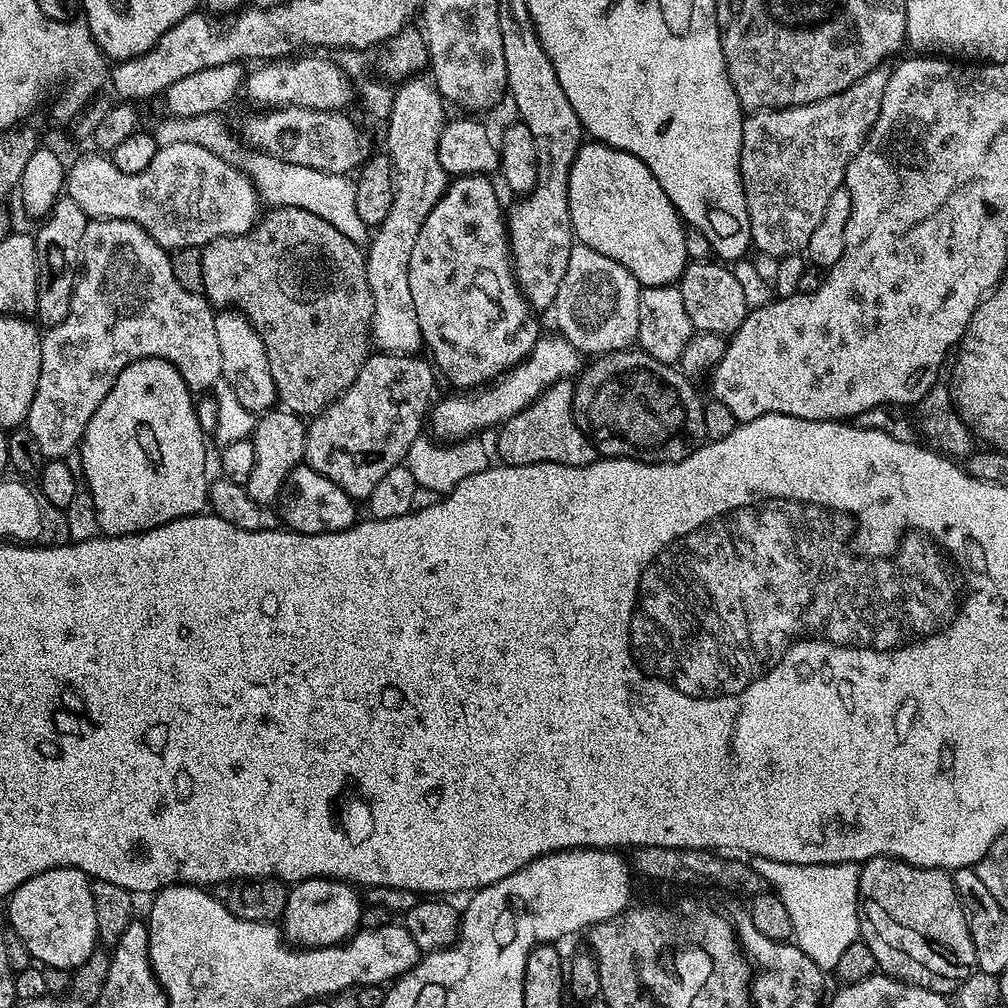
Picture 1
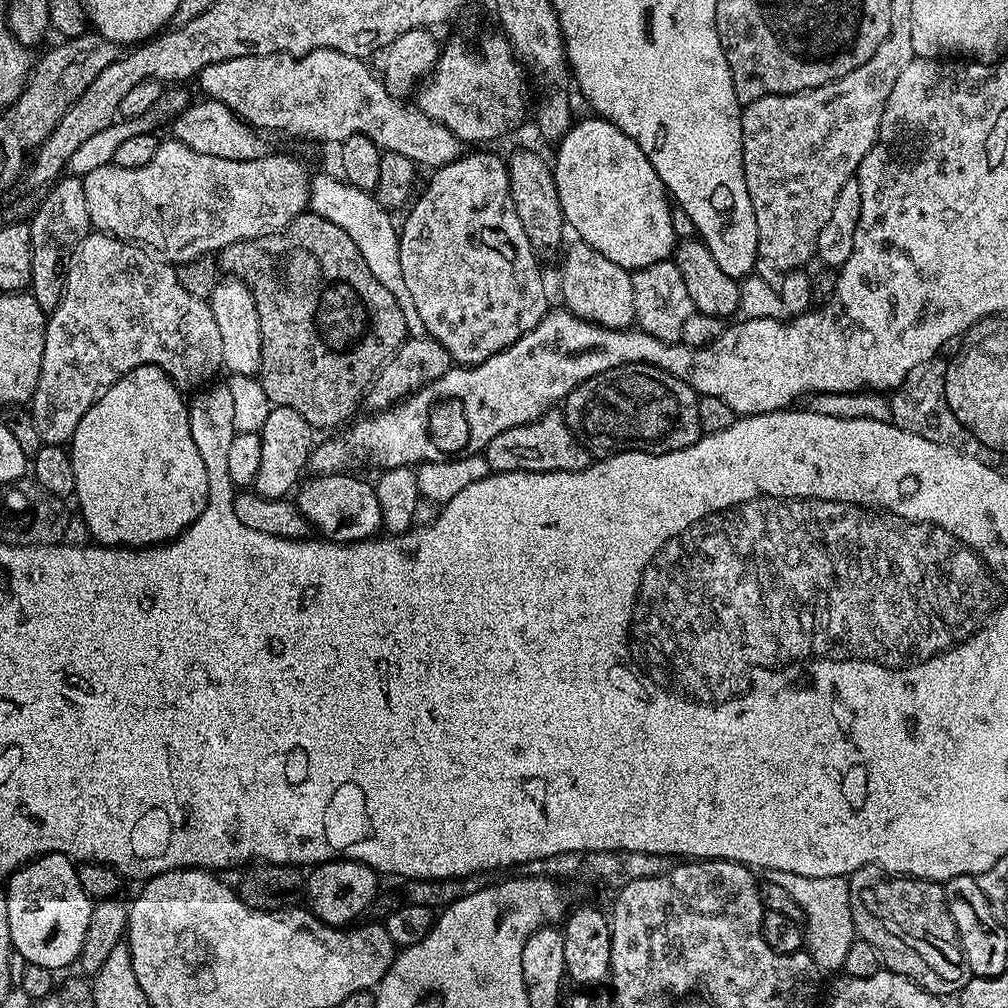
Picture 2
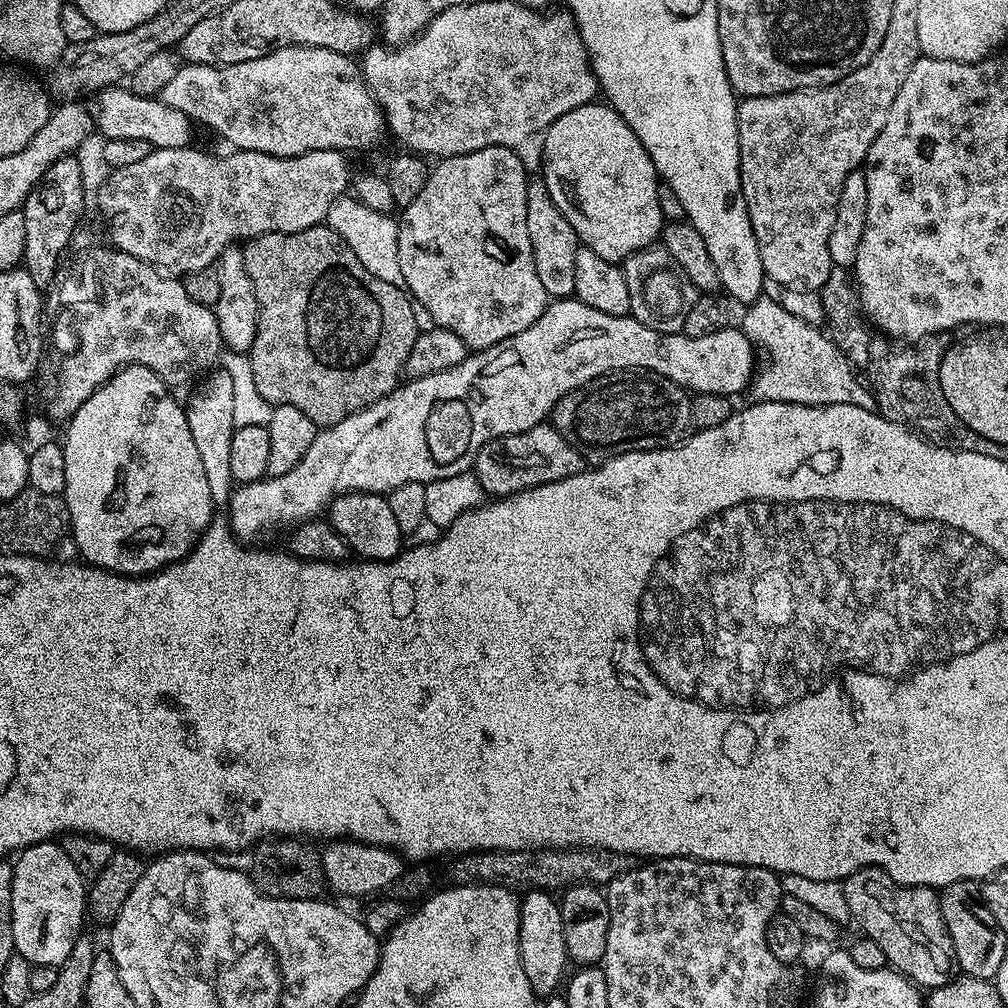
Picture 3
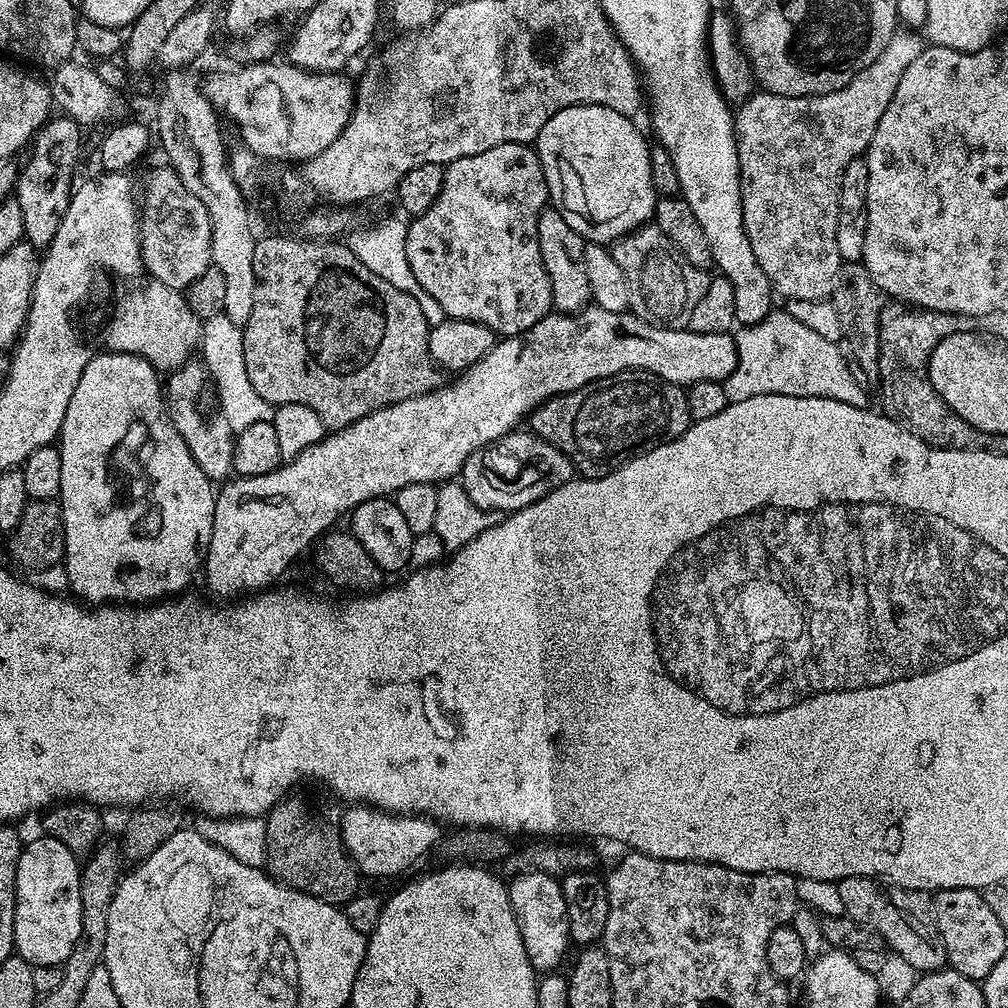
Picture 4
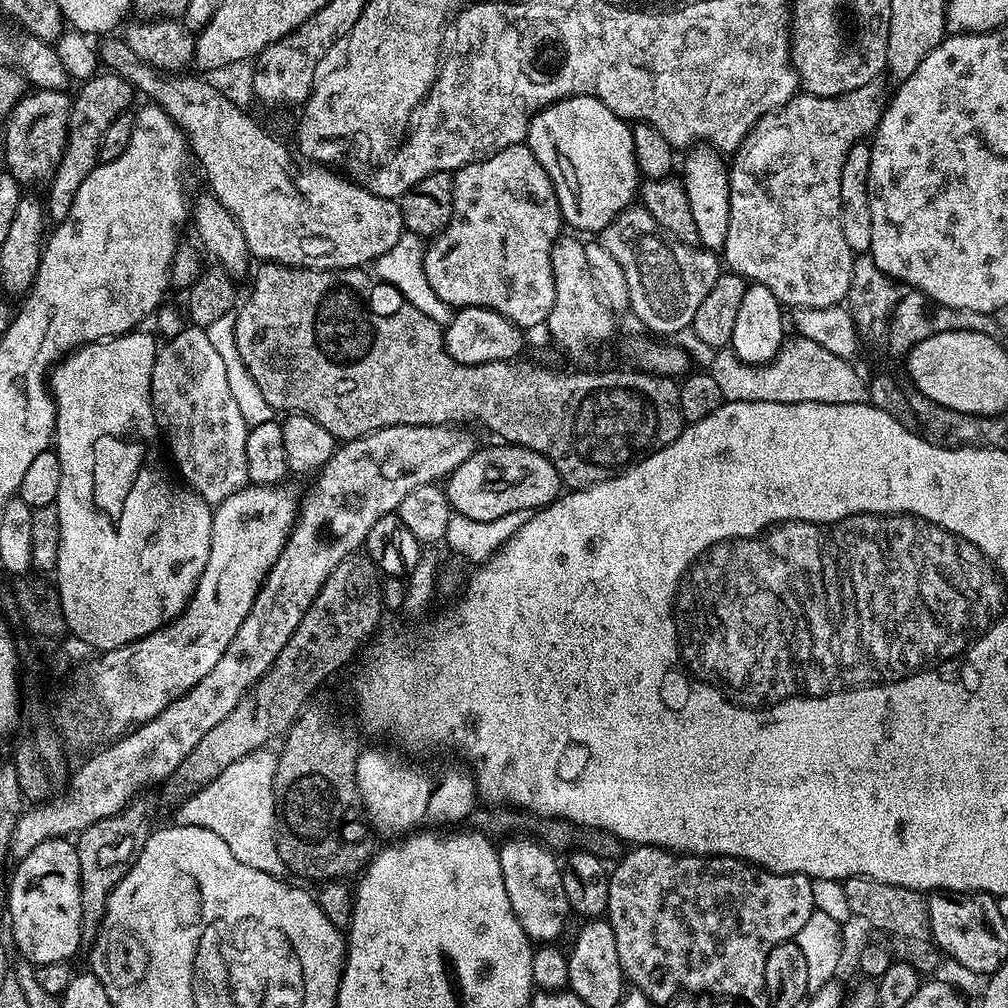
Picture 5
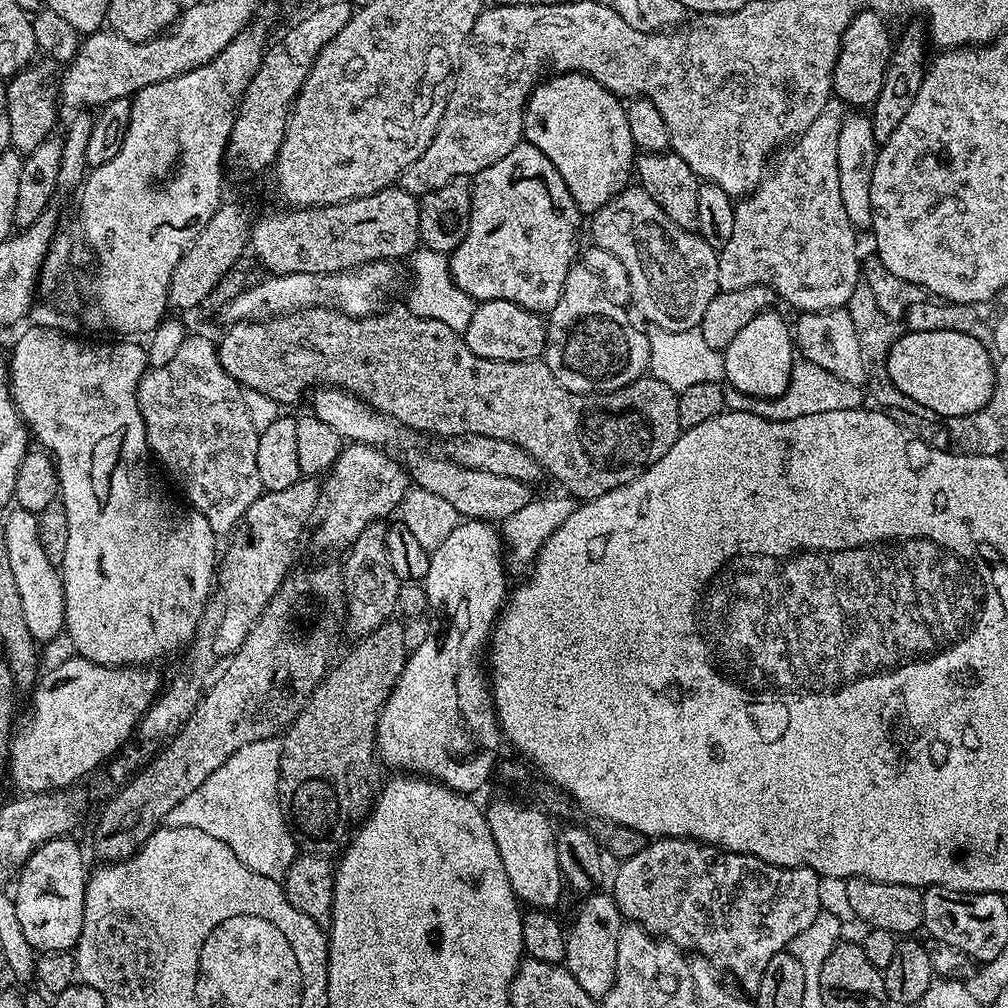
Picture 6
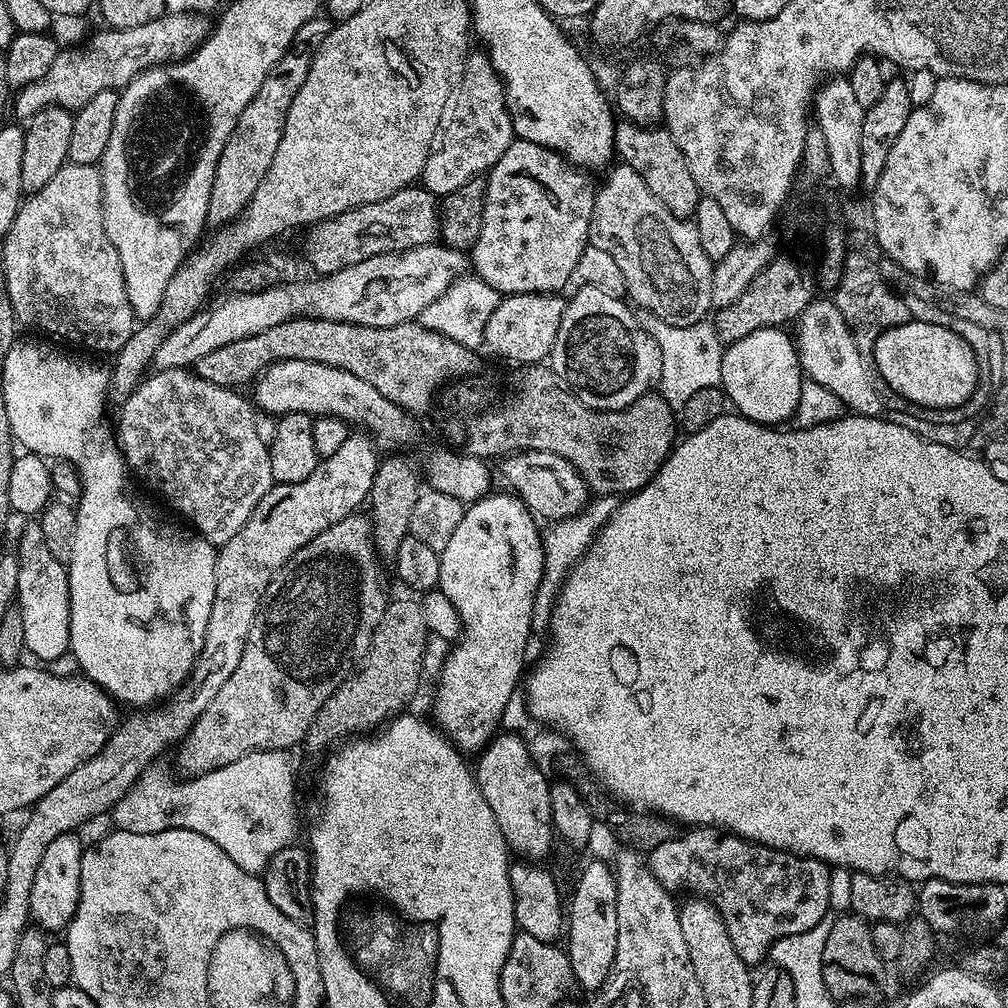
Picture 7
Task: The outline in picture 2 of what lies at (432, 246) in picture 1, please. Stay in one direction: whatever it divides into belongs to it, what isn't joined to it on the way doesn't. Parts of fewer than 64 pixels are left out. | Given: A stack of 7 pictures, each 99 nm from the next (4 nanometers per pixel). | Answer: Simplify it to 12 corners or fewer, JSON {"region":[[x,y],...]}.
{"region":[[505,157],[435,169],[398,232],[460,366],[550,311]]}

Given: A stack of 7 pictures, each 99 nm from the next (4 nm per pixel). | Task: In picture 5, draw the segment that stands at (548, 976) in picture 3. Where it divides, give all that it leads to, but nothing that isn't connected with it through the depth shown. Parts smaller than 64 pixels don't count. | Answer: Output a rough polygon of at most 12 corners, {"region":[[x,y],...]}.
{"region":[[543,843],[499,845],[502,882],[532,942],[570,917],[562,864]]}

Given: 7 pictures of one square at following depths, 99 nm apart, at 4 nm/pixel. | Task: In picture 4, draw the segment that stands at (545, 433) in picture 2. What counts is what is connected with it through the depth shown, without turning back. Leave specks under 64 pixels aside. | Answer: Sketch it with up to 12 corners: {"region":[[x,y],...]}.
{"region":[[531,430],[474,450],[462,485],[484,512],[514,513],[574,479]]}

